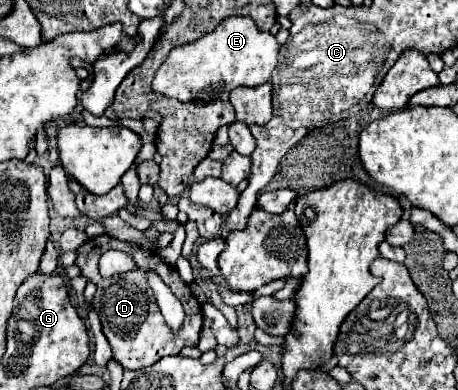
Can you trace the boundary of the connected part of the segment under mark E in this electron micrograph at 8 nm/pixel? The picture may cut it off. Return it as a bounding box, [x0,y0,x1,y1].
[152,16,280,104]

